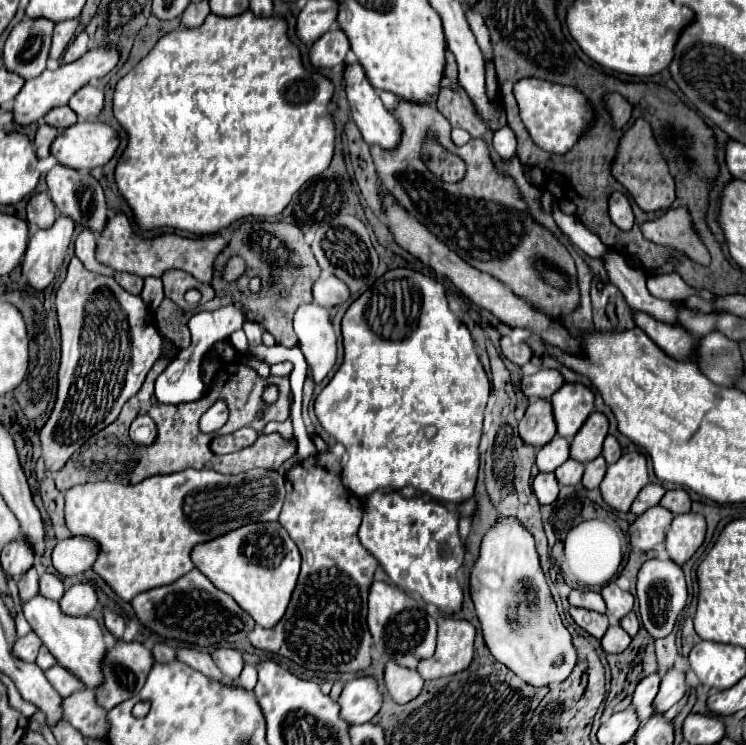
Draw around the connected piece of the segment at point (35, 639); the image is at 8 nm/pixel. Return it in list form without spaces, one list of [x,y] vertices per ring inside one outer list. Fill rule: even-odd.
[[[31,631],[31,633],[27,633],[25,637],[21,637],[21,639],[15,641],[15,653],[17,653],[19,659],[33,663],[35,657],[37,657],[37,653],[39,653],[39,649],[41,649],[41,645],[43,645],[43,643],[41,643],[39,635]]]

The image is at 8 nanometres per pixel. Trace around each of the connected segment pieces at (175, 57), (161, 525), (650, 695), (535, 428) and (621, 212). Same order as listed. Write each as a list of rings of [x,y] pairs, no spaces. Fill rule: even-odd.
[[[245,11],[245,15],[239,15],[235,19],[219,19],[215,15],[209,15],[197,29],[175,29],[163,35],[153,51],[117,83],[113,95],[113,115],[127,131],[127,147],[115,167],[115,185],[129,203],[139,231],[145,233],[171,227],[187,231],[191,235],[215,235],[243,217],[279,215],[307,179],[323,173],[329,167],[335,147],[335,125],[331,115],[327,113],[327,103],[331,101],[333,85],[325,75],[321,75],[321,71],[311,69],[309,73],[303,67],[299,49],[287,39],[285,31],[287,23],[283,19],[255,17],[251,11]]]
[[[189,469],[171,475],[153,475],[135,485],[123,483],[85,483],[71,487],[65,493],[65,521],[73,535],[91,537],[99,545],[99,557],[93,569],[121,595],[131,601],[135,595],[149,589],[171,585],[189,573],[195,565],[191,551],[197,543],[207,543],[233,529],[259,521],[277,521],[285,501],[285,477],[279,471],[251,469],[239,475],[221,475],[211,469]]]
[[[651,673],[651,675],[643,677],[637,683],[635,691],[633,691],[631,705],[635,707],[635,711],[637,711],[641,721],[649,719],[651,713],[653,713],[653,699],[655,699],[655,695],[659,691],[659,683],[661,683],[661,675],[659,673]]]
[[[531,401],[525,417],[519,421],[519,435],[525,443],[543,447],[555,437],[555,421],[549,401]]]
[[[621,195],[621,199],[609,199],[609,215],[611,215],[611,221],[619,229],[631,229],[633,227],[633,211],[631,211],[629,199],[625,195]],[[611,207],[613,207],[613,211],[611,211]]]

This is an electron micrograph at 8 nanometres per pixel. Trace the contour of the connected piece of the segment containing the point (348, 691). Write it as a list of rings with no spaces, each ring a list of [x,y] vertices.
[[[359,677],[349,681],[339,699],[337,699],[339,707],[341,707],[341,719],[349,725],[361,725],[373,719],[373,715],[377,715],[377,711],[381,709],[383,697],[377,689],[377,681],[371,677]]]

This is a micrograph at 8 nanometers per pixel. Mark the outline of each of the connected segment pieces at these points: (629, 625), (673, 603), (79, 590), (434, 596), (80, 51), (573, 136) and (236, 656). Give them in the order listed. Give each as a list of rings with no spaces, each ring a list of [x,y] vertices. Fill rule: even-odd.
[[[631,611],[629,615],[625,615],[625,617],[619,621],[619,625],[621,625],[631,637],[635,637],[637,631],[639,631],[639,621],[637,621],[637,617],[635,617],[633,611]]]
[[[649,559],[643,563],[637,575],[637,599],[639,599],[639,613],[641,613],[641,623],[647,629],[647,633],[653,639],[667,637],[673,631],[675,619],[685,607],[687,601],[687,585],[685,585],[685,575],[679,565],[671,563],[671,559]]]
[[[89,581],[75,583],[65,591],[59,605],[61,605],[61,611],[67,615],[89,615],[99,605],[99,597],[95,587]]]
[[[375,491],[365,503],[359,541],[399,589],[419,593],[425,603],[437,605],[443,613],[457,613],[463,605],[463,589],[455,575],[465,555],[457,523],[459,517],[437,501],[423,501],[421,497],[405,499],[397,491]]]
[[[81,31],[81,33],[69,43],[69,47],[65,49],[61,61],[63,61],[63,63],[71,63],[71,61],[79,59],[79,57],[85,55],[85,53],[87,53],[87,33]]]
[[[521,79],[515,85],[515,99],[519,103],[521,119],[531,135],[531,139],[549,153],[565,153],[581,135],[581,127],[585,127],[585,119],[589,119],[589,103],[583,93],[573,87],[555,85],[543,79]]]
[[[219,647],[211,653],[215,665],[221,669],[221,673],[229,679],[237,679],[241,669],[243,669],[243,657],[237,649],[231,647]]]

